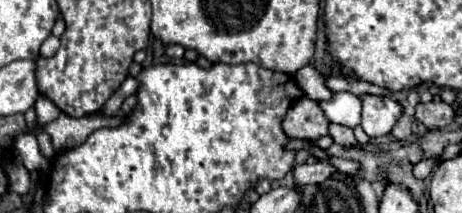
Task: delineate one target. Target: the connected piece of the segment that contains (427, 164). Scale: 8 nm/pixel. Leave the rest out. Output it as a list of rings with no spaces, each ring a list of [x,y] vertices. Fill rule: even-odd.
[[[427,158],[413,166],[413,174],[415,174],[415,178],[427,178],[435,166],[437,166],[437,158]]]

